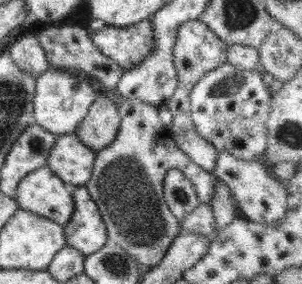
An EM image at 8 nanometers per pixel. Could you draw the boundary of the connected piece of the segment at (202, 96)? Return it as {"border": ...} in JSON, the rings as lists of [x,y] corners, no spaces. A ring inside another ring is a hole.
{"border":[[[225,63],[207,72],[190,92],[191,120],[199,136],[208,140],[217,151],[227,150],[227,153],[243,161],[259,159],[267,149],[266,122],[270,117],[272,92],[263,83],[261,75],[257,69],[243,70],[238,66]]]}

